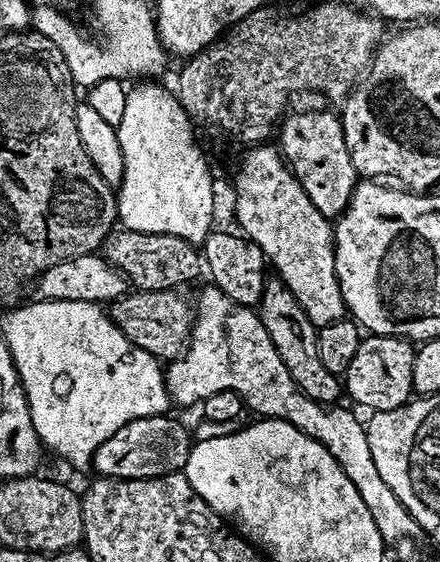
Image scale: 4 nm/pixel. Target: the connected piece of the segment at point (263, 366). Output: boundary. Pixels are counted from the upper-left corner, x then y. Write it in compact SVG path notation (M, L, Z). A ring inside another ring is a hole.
M207 285L202 289L197 303L195 299L193 330L189 333L189 342L183 354L164 368L163 374L165 376L165 392L176 406L177 403L181 407L193 407L196 403L198 406L204 404L205 399L215 393L234 391L241 398L242 404L248 410L250 407L254 411L254 416L282 419L295 425L295 429L307 433L307 437L311 437L329 448L331 457L335 457L335 461L341 466L343 473L347 473L351 485L355 485L355 489L359 489L359 497L363 497L363 505L367 505L367 509L371 509L371 517L386 545L405 543L408 539L419 535L419 528L411 517L411 513L399 501L399 497L395 497L395 493L391 493L391 485L387 485L387 481L383 481L383 477L379 477L379 469L375 469L375 457L371 457L371 445L367 445L365 423L357 420L351 412L344 411L341 405L328 407L316 403L314 399L301 392L299 385L295 385L291 373L287 373L287 365L283 365L283 357L279 357L271 337L267 337L267 329L263 325L260 314L254 308L237 304L218 287Z

